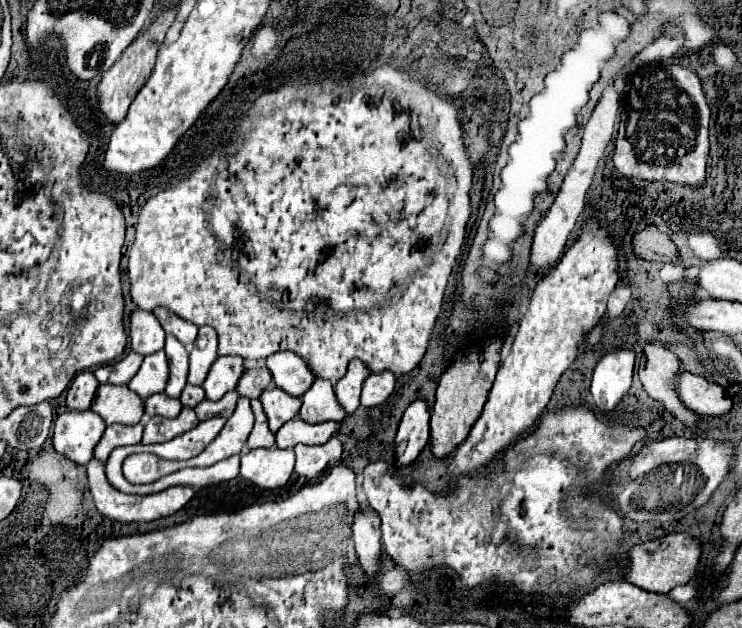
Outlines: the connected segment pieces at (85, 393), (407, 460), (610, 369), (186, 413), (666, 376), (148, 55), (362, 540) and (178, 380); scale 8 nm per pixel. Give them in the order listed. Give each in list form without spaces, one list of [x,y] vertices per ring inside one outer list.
[[[92,371],[78,373],[66,391],[66,405],[70,409],[78,409],[78,411],[90,409],[96,389],[98,389],[98,381]]]
[[[414,401],[404,411],[404,417],[398,425],[396,449],[394,449],[398,469],[414,463],[418,453],[426,447],[430,437],[428,421],[430,421],[430,407],[424,401]]]
[[[628,349],[612,351],[598,361],[590,393],[600,413],[612,413],[626,397],[632,383],[632,369],[634,353]]]
[[[184,407],[180,411],[178,417],[174,419],[166,419],[166,417],[152,417],[146,427],[144,427],[144,437],[142,443],[144,445],[152,445],[152,443],[166,443],[190,429],[194,429],[198,425],[198,417],[194,413],[194,409]]]
[[[646,343],[644,345],[644,357],[642,357],[640,367],[638,367],[638,377],[640,377],[640,383],[644,385],[646,393],[652,399],[660,401],[686,427],[694,429],[698,415],[682,405],[682,401],[678,399],[678,395],[672,387],[674,375],[680,373],[678,363],[680,363],[678,357],[670,349],[666,349],[664,345]]]
[[[168,9],[164,11],[158,19],[154,19],[148,29],[144,29],[136,41],[122,53],[122,57],[108,69],[108,73],[102,77],[100,85],[98,85],[98,109],[102,111],[102,115],[110,121],[110,123],[120,123],[126,113],[128,113],[128,107],[132,103],[132,97],[136,97],[136,93],[144,87],[144,83],[148,81],[150,73],[152,73],[152,67],[156,63],[156,51],[168,31],[168,27],[174,23],[176,19],[176,11],[174,9]]]
[[[360,507],[354,513],[354,523],[352,523],[352,539],[356,545],[356,555],[366,571],[366,575],[374,575],[378,569],[378,557],[382,551],[382,541],[380,541],[380,519],[374,513],[374,509]]]
[[[174,335],[166,337],[164,351],[166,351],[168,363],[170,363],[170,379],[168,379],[164,393],[170,397],[178,397],[182,393],[182,389],[186,385],[186,377],[188,377],[188,351]]]

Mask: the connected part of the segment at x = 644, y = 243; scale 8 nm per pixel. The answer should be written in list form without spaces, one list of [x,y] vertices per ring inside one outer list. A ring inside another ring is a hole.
[[[644,225],[638,229],[632,237],[632,249],[642,259],[658,259],[670,263],[678,257],[678,251],[670,237],[658,231],[656,225]]]

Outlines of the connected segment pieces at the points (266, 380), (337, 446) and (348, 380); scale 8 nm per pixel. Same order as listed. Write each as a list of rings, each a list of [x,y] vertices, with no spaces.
[[[266,367],[260,369],[260,371],[248,369],[248,371],[244,371],[244,375],[242,375],[236,391],[238,391],[240,395],[244,395],[244,397],[256,399],[256,397],[262,395],[264,389],[268,389],[270,383],[272,383],[272,375],[270,375],[270,371],[268,371]]]
[[[336,437],[316,447],[300,443],[294,447],[294,453],[296,453],[296,473],[314,479],[338,463],[342,455],[342,443]]]
[[[360,359],[350,361],[348,373],[334,385],[334,391],[338,391],[336,399],[346,409],[346,413],[354,413],[360,407],[360,393],[364,379],[370,375],[370,369],[366,369],[366,363]]]

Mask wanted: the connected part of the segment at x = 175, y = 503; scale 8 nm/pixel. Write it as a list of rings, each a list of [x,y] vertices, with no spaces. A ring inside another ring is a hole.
[[[92,459],[86,465],[86,469],[88,469],[88,487],[90,487],[90,493],[92,493],[92,499],[94,499],[98,513],[112,519],[112,521],[120,521],[120,523],[156,521],[160,517],[168,517],[168,515],[176,513],[178,509],[182,509],[194,495],[194,489],[190,489],[190,487],[170,487],[170,489],[164,489],[164,491],[152,493],[152,495],[128,495],[128,493],[114,489],[108,483],[108,479],[104,475],[104,463],[102,461]]]

